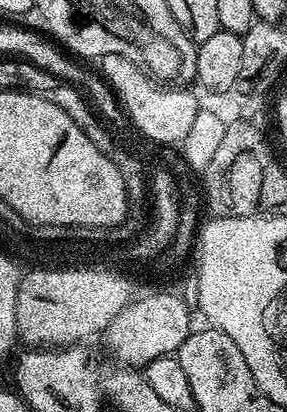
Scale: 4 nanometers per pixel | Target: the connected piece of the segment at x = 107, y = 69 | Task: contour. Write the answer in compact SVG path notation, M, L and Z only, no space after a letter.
M115 52L101 57L100 64L102 80L116 97L133 127L135 124L148 139L155 140L158 144L177 145L185 140L188 130L192 130L192 122L196 122L196 114L200 107L200 101L192 93L185 92L182 89L185 87L182 86L159 86L132 61Z

